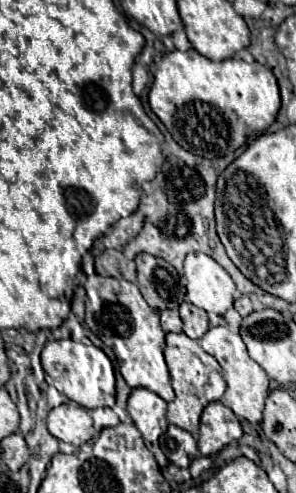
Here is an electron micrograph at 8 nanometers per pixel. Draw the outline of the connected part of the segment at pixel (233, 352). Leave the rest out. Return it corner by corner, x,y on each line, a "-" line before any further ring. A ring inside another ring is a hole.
211,327
201,339
199,345
213,355
223,371
223,377
227,381
227,391
221,399
223,405
227,405
239,419
245,419
253,425
263,421
263,407
265,407
265,399
269,397
269,377
267,373
249,357
245,343
241,339
241,335
231,333
227,327

